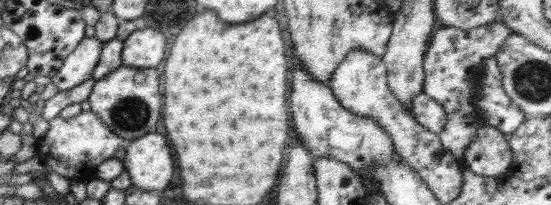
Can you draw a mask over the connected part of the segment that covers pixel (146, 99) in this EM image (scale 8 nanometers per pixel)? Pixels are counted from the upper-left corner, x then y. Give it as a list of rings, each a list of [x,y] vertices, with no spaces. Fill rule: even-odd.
[[[120,65],[94,83],[88,99],[91,111],[120,138],[134,140],[148,132],[156,132],[162,114],[160,78],[156,69]]]

